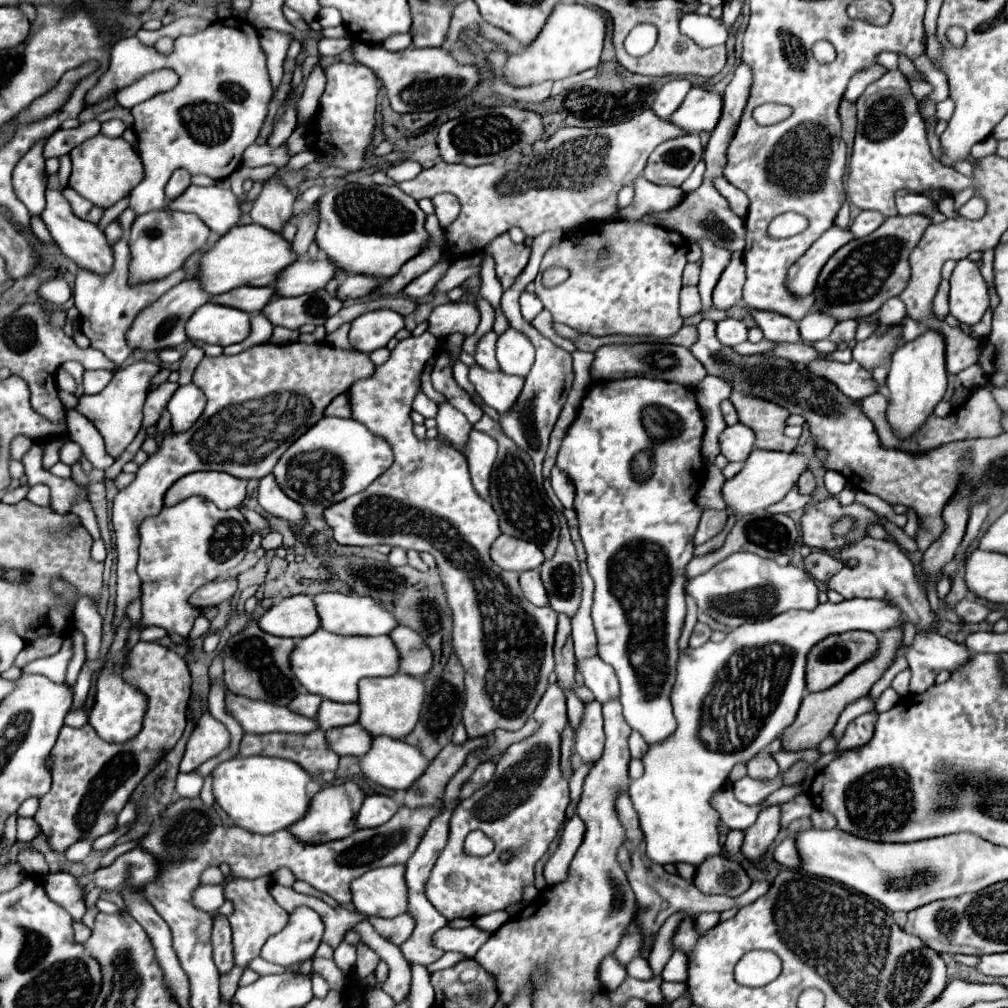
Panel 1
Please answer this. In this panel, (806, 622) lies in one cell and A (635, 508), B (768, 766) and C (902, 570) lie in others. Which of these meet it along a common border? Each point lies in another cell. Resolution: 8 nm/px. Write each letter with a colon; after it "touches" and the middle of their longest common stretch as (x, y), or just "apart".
A: touches (671, 704)
B: touches (756, 755)
C: touches (881, 599)

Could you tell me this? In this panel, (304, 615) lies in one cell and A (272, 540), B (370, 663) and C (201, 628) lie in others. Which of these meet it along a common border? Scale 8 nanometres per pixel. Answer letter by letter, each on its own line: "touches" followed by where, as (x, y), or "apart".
A: apart
B: touches (308, 635)
C: apart

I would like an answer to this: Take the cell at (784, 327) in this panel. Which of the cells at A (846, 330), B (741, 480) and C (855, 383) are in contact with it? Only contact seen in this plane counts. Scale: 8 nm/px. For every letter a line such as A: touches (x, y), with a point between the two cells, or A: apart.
A: apart
B: apart
C: apart

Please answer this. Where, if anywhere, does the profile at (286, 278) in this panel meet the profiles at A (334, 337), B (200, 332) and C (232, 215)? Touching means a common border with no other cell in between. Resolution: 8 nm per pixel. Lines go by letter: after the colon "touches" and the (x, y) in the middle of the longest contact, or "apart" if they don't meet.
A: apart
B: apart
C: apart

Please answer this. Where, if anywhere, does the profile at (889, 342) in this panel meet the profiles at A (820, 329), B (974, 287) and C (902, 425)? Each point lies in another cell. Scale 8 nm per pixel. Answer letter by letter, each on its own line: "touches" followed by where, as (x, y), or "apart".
A: apart
B: apart
C: touches (894, 352)

